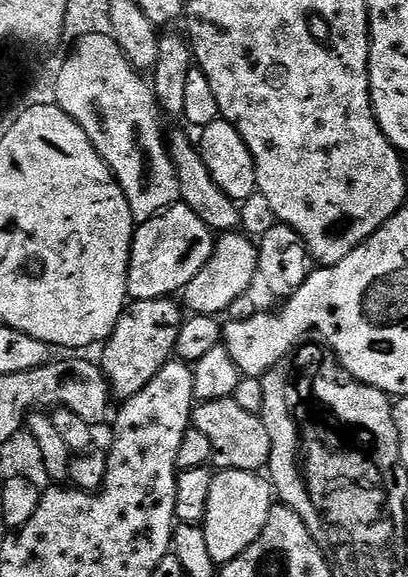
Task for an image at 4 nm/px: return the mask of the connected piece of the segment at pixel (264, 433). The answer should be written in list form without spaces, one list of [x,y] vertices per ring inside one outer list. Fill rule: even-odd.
[[[219,399],[209,403],[197,402],[192,413],[192,426],[210,440],[212,463],[225,471],[263,472],[268,466],[270,433],[263,418],[254,412],[246,412],[234,399]]]

